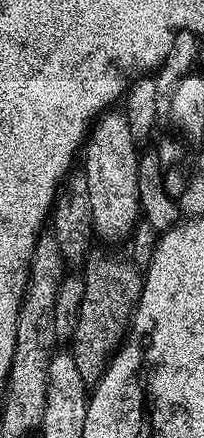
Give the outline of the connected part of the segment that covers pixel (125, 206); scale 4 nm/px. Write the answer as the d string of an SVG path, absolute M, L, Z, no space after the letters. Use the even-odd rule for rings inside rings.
M117 108L102 114L94 121L89 131L89 137L83 147L83 173L87 180L87 196L91 196L93 232L100 241L101 238L105 242L128 239L142 217L139 204L137 146L139 142L131 136L131 124L127 124L127 116Z

